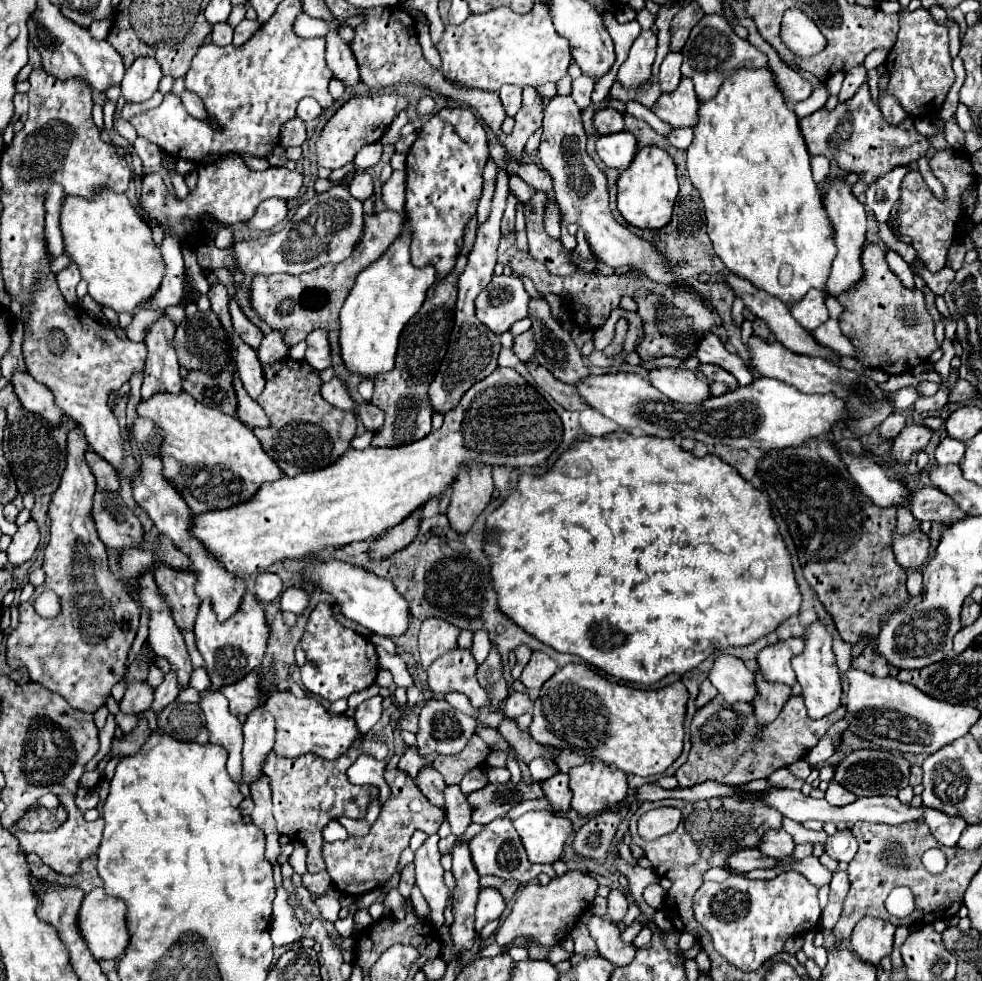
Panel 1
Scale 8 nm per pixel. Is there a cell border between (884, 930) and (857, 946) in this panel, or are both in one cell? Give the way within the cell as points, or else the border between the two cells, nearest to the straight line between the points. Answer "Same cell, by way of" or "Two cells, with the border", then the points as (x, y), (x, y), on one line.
Same cell, by way of (873, 945)

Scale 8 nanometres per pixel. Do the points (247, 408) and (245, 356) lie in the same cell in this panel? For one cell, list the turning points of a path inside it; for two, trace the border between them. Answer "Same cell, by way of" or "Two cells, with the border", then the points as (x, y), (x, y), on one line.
Two cells, with the border (234, 366), (238, 369), (240, 380), (242, 381), (242, 384), (244, 385), (246, 392), (254, 400), (256, 400)

